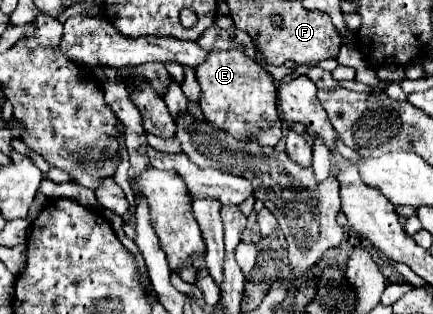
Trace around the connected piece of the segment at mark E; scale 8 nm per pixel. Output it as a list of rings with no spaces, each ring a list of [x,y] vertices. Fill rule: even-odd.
[[[240,48],[228,50],[228,52],[210,52],[208,60],[196,68],[196,80],[204,92],[200,100],[200,108],[210,124],[214,128],[228,132],[236,140],[258,140],[264,146],[276,146],[282,138],[282,126],[276,110],[276,86],[274,78],[254,60],[246,58]]]

